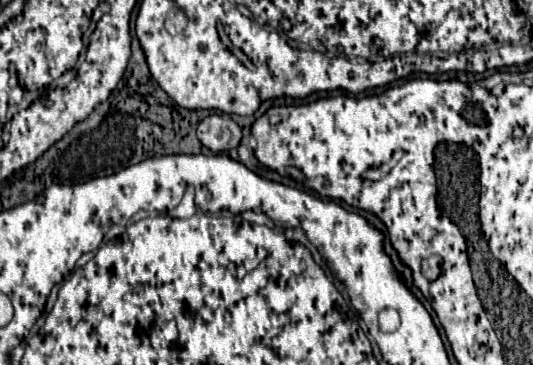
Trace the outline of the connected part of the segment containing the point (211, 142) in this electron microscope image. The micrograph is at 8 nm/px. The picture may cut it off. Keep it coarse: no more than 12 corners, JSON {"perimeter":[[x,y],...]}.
{"perimeter":[[226,115],[198,125],[198,139],[214,153],[238,147],[240,127]]}

